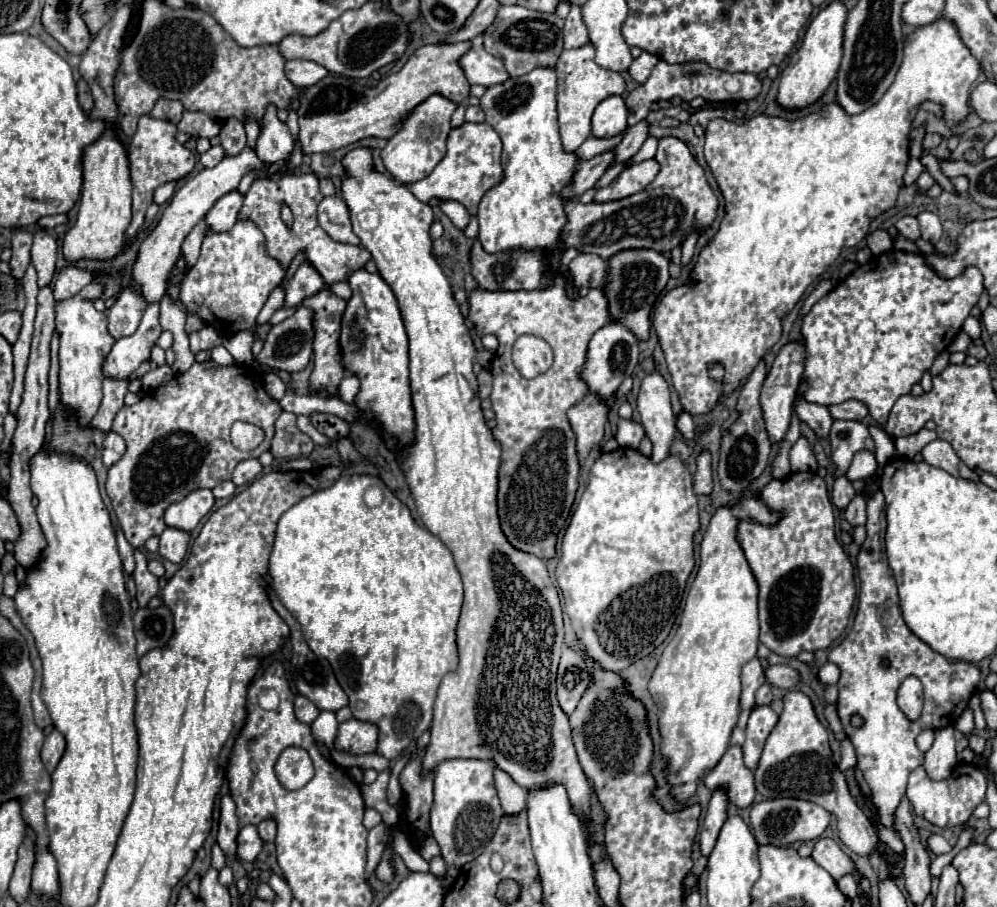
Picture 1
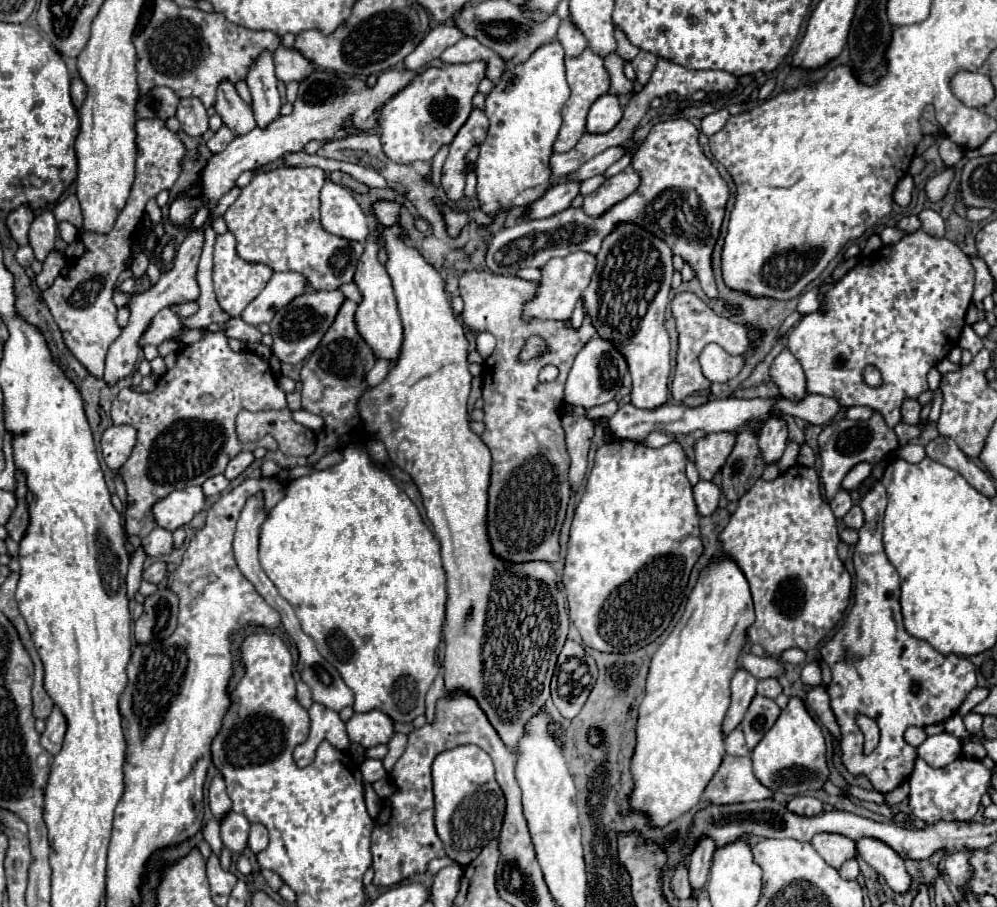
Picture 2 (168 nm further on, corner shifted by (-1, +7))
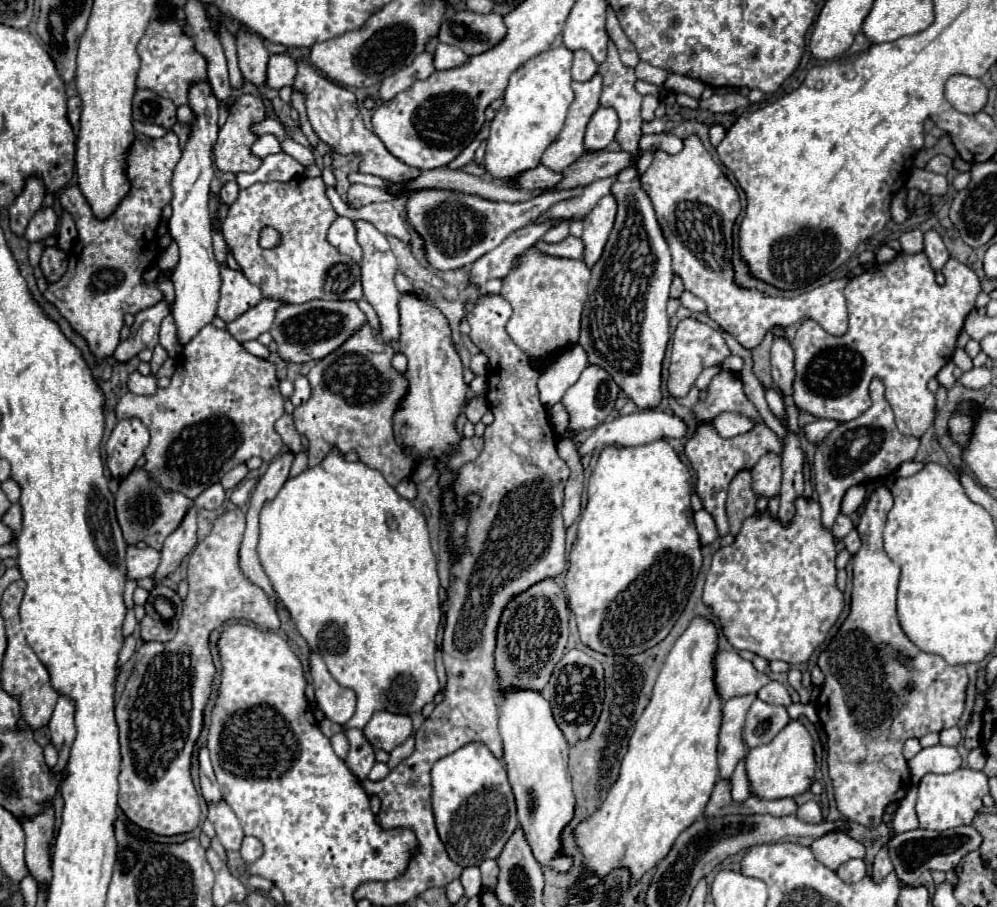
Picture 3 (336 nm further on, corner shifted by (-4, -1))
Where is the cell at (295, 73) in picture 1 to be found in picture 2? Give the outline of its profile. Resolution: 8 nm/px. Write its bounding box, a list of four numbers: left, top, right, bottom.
[274,45,314,83]

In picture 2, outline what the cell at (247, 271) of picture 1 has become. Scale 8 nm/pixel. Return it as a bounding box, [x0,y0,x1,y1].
[212,231,272,317]

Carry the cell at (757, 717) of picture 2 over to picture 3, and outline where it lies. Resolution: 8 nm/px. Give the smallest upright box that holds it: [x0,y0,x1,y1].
[745,699,789,747]

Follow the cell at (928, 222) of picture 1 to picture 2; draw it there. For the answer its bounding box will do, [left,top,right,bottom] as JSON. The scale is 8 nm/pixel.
[918,209,944,237]

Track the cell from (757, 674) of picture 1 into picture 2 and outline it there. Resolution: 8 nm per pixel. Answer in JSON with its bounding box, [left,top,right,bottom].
[724,669,758,735]

